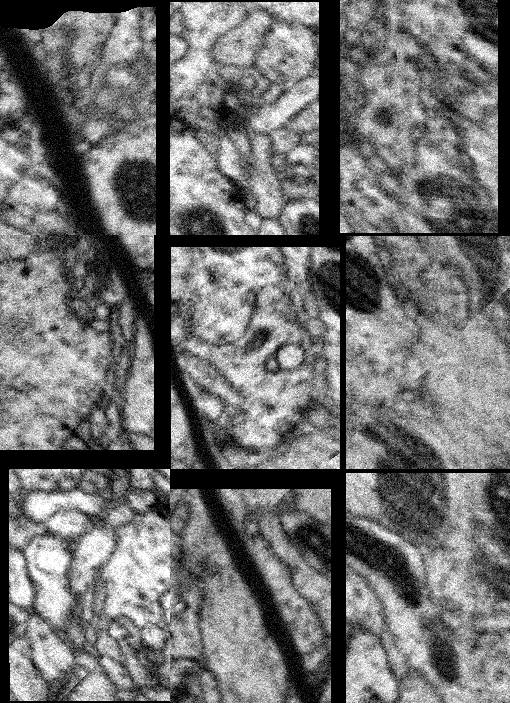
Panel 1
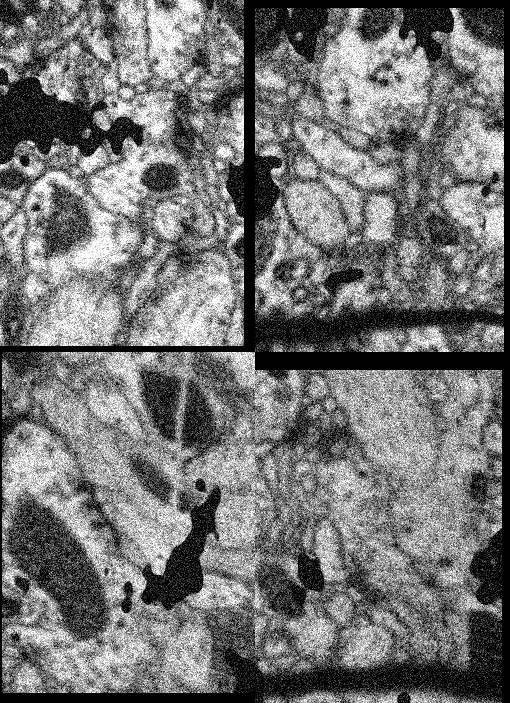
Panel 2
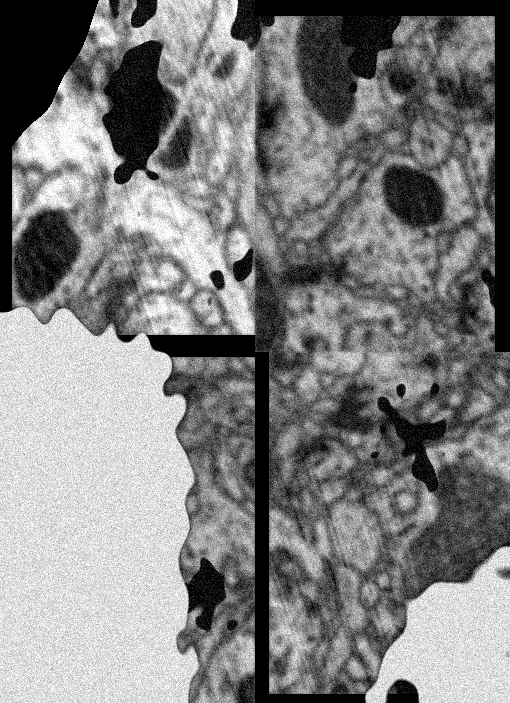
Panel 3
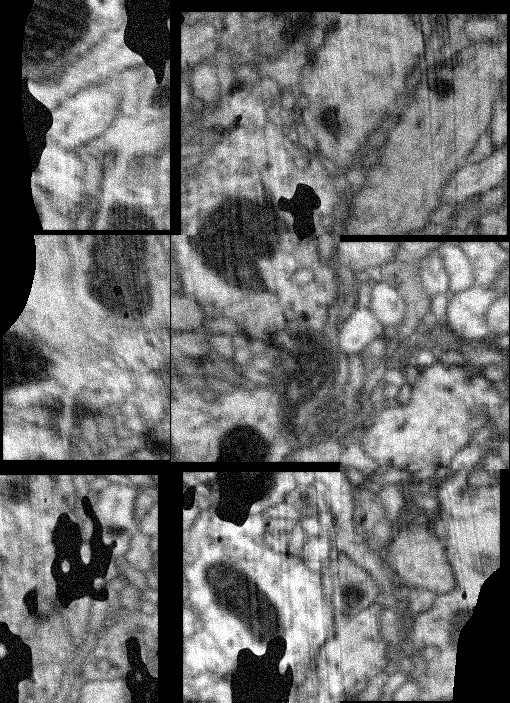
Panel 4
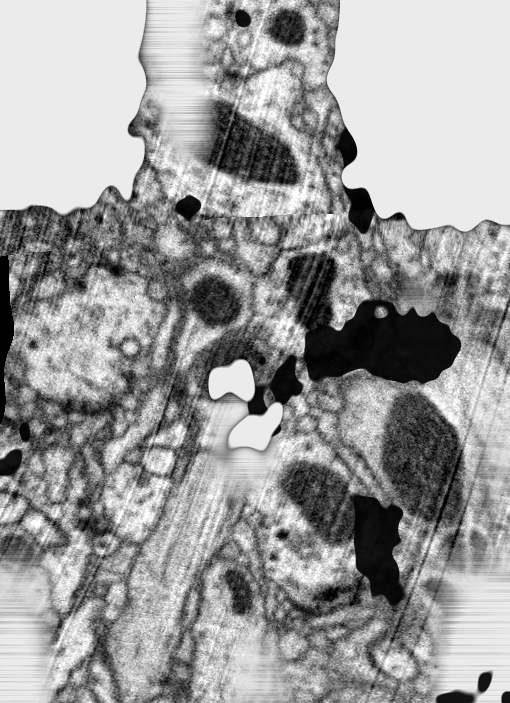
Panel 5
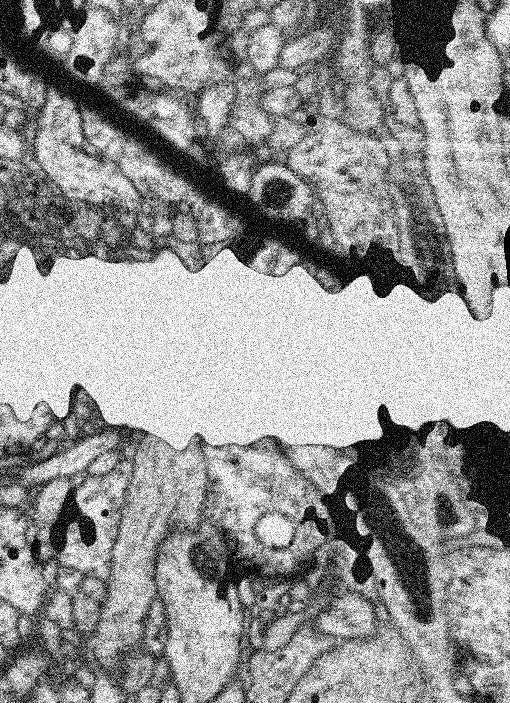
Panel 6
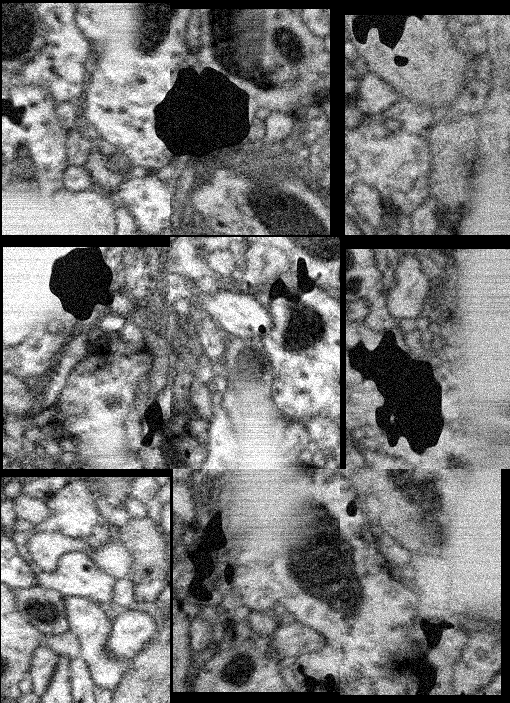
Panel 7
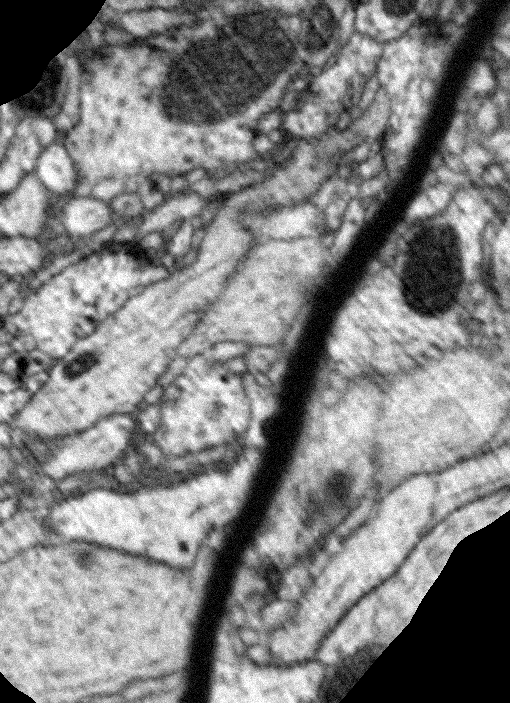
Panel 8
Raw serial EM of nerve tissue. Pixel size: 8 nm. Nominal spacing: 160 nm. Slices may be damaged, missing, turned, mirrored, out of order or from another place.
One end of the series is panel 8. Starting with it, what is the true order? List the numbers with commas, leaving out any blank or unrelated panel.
8, 1, 6, 5, 4, 7, 2, 3

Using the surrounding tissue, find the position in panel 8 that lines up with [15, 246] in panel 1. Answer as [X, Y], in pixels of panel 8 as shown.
[282, 17]

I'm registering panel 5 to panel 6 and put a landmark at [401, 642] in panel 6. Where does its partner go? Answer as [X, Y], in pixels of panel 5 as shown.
[431, 674]

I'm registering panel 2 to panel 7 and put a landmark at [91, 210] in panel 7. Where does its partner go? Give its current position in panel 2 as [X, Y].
[312, 202]

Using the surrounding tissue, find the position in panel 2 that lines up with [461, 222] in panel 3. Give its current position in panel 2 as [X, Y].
[113, 179]

